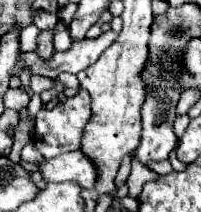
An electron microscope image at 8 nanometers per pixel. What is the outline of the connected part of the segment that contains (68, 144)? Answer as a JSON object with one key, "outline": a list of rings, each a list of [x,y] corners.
{"outline":[[[80,88],[73,98],[67,98],[63,104],[57,104],[53,110],[39,110],[35,118],[35,134],[33,142],[43,158],[55,158],[63,152],[73,152],[81,148],[83,128],[91,118],[91,96],[87,90]]]}

